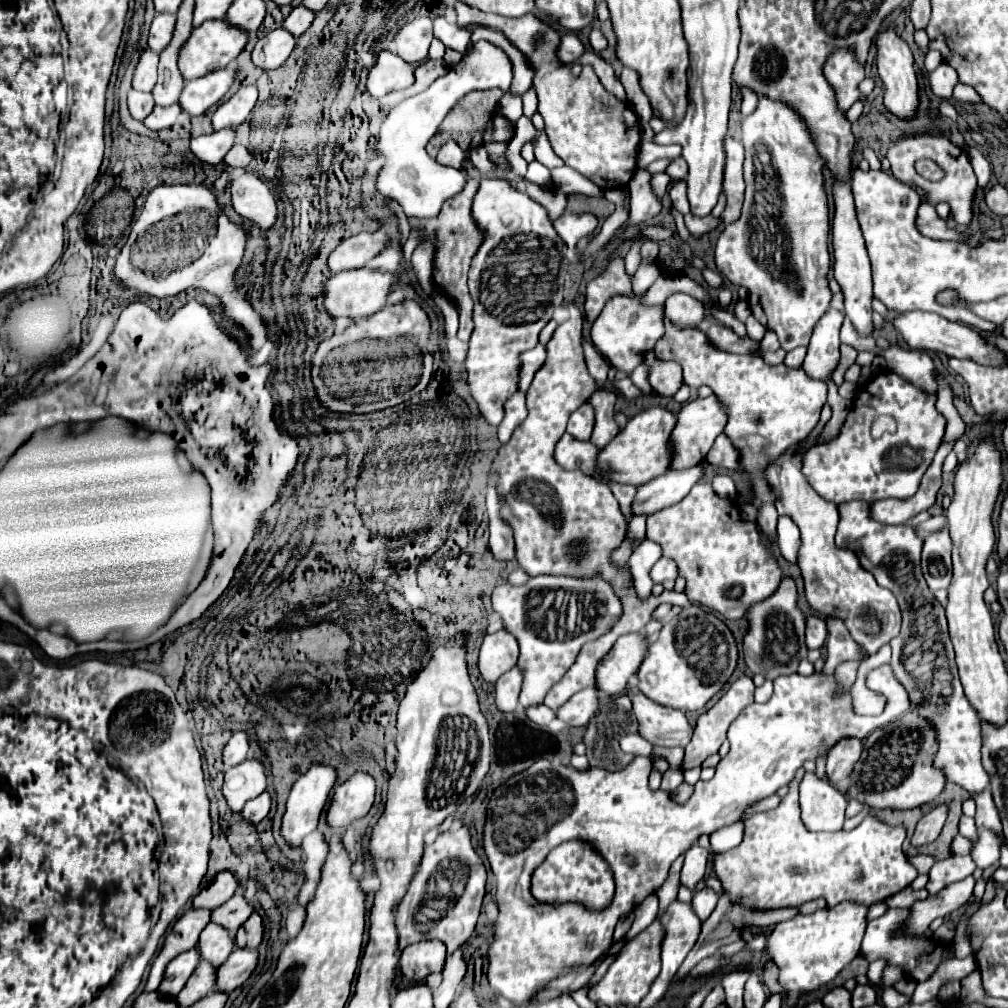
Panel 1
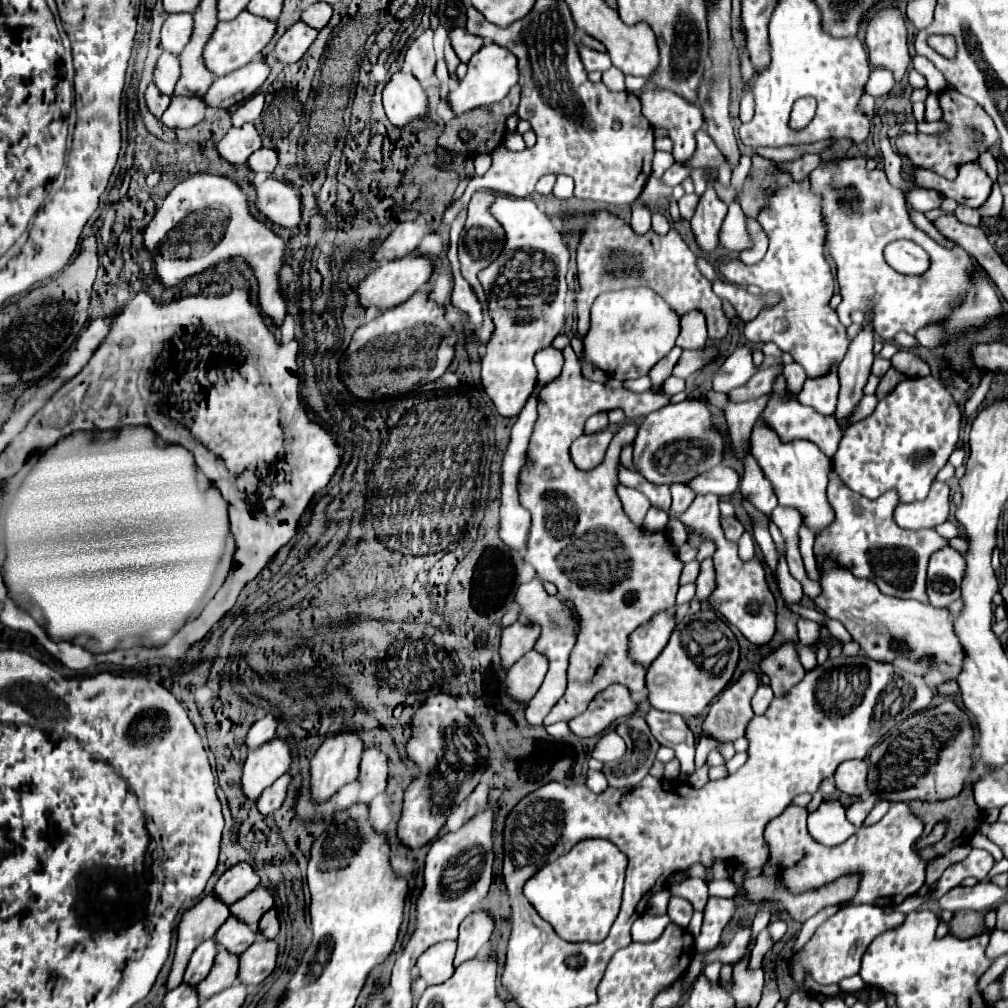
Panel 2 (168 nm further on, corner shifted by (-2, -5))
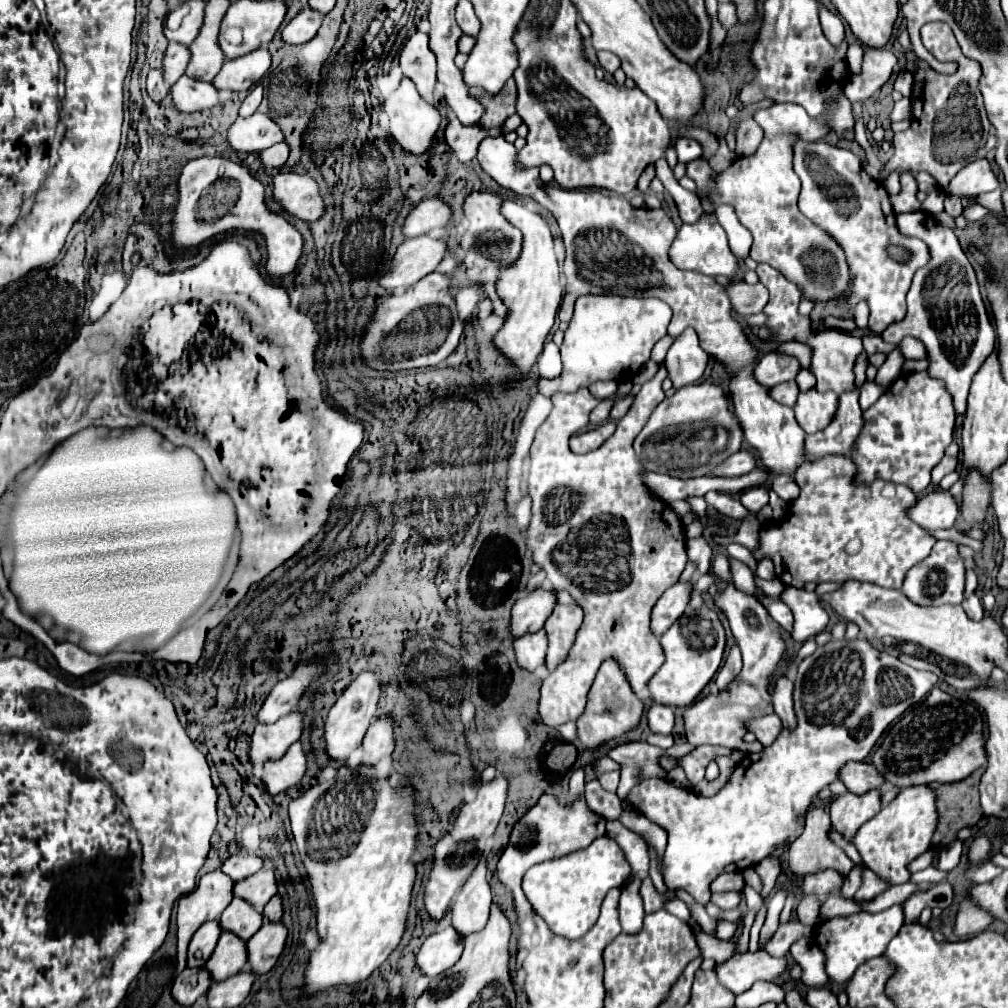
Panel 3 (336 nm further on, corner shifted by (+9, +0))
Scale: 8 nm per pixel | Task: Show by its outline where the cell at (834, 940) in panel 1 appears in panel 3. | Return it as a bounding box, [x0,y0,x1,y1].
[817,904,903,982]

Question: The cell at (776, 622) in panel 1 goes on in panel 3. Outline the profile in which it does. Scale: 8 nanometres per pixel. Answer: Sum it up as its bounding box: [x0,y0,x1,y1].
[773,678,795,728]

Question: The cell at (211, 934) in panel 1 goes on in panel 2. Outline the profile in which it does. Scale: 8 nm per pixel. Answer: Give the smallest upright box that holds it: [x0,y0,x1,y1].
[214,917,256,955]

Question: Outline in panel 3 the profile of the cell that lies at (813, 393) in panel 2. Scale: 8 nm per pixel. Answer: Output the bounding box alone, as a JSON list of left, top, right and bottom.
[795,392,837,432]

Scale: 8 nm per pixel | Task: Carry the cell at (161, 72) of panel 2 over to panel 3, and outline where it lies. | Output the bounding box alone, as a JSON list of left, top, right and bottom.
[163,42,189,86]

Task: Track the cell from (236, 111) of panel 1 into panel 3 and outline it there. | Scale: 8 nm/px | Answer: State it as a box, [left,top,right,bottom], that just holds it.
[239,84,263,116]

